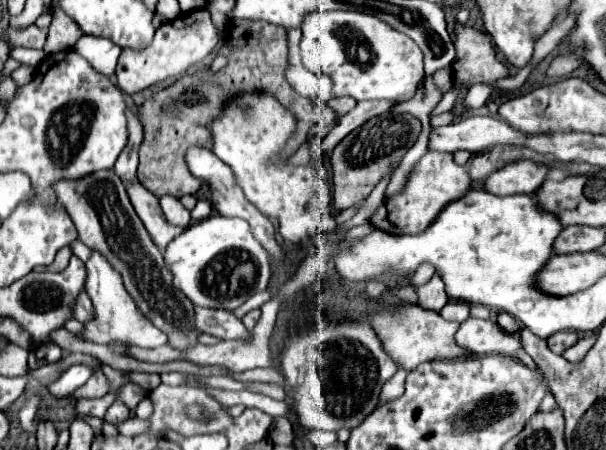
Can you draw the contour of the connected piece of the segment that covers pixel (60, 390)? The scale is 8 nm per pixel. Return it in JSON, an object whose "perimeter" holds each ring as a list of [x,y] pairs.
{"perimeter":[[[74,365],[74,367],[66,369],[52,383],[52,389],[48,389],[48,393],[52,397],[68,397],[68,393],[74,393],[76,389],[80,389],[92,375],[94,375],[94,369],[90,369],[86,365]]]}

